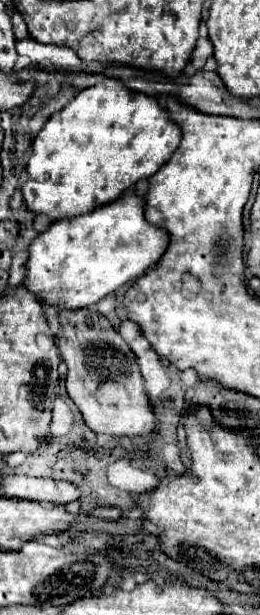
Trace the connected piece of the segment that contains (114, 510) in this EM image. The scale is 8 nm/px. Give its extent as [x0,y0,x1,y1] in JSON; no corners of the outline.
[89,507,123,521]

